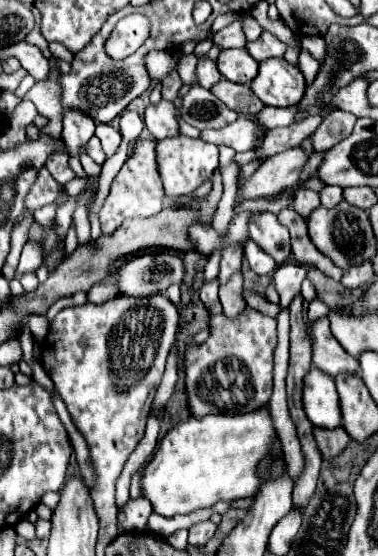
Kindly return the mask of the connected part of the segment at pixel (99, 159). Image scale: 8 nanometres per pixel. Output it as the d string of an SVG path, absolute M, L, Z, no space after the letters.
M95 136L87 142L87 154L89 154L97 164L103 164L103 162L105 162L105 152L101 150L101 144L99 144L99 140L97 140Z

